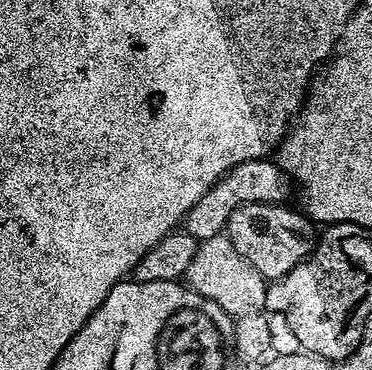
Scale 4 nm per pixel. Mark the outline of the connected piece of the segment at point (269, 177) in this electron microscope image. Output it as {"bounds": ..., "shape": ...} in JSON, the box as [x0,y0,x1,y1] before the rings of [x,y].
{"bounds":[184,158,292,242],"shape":[[[257,158],[244,164],[236,164],[219,182],[212,184],[208,192],[204,192],[202,199],[186,215],[184,230],[198,242],[208,240],[225,231],[228,216],[239,206],[253,202],[289,203],[290,186],[292,187],[292,179],[278,167],[277,161]]]}

